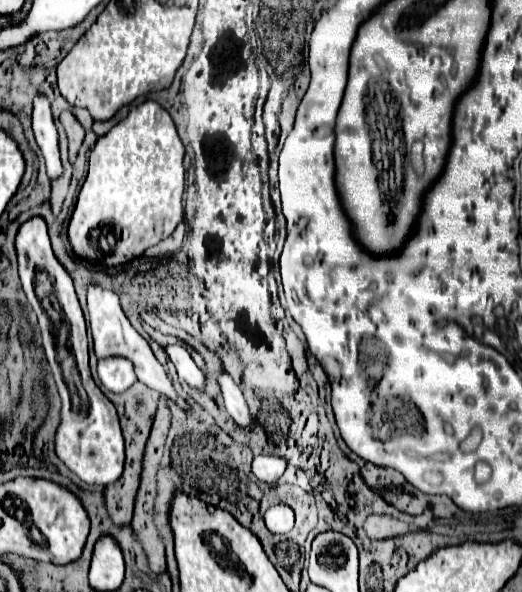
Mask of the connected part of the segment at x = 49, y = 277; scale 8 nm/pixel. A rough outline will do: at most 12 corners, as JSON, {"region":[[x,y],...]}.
{"region":[[46,222],[16,236],[22,288],[62,398],[56,454],[83,482],[124,468],[92,380],[82,308]]}

